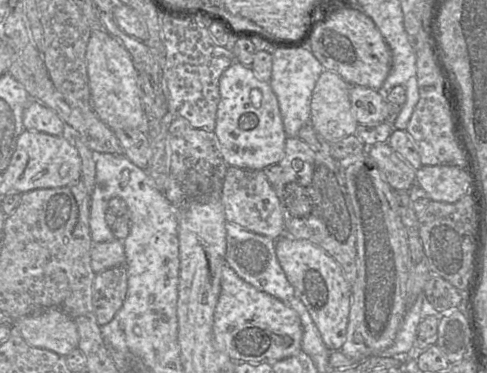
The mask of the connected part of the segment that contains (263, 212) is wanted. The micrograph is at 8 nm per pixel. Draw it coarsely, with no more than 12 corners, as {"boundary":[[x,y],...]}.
{"boundary":[[228,166],[221,202],[228,223],[273,240],[287,235],[263,171]]}

